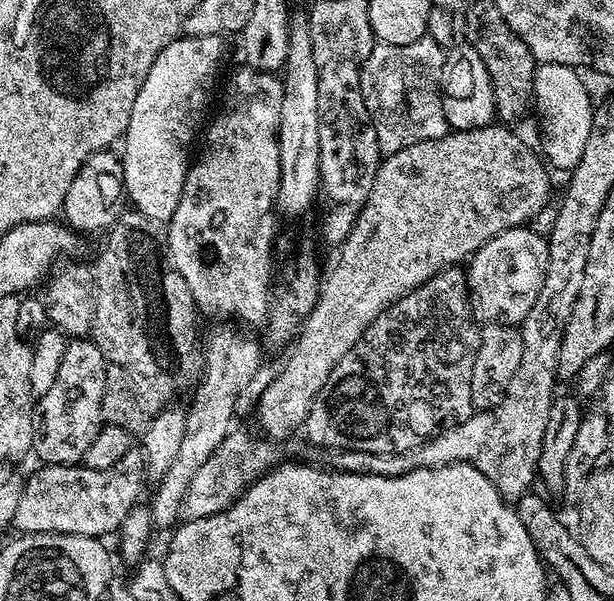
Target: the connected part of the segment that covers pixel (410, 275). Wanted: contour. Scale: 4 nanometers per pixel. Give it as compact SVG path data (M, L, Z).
M492 125L472 131L451 131L437 140L419 141L415 145L410 145L409 148L401 149L400 152L386 156L380 162L377 177L373 181L373 189L369 189L369 197L363 202L363 207L359 210L359 216L349 233L349 237L338 248L339 260L336 261L335 268L328 275L326 272L325 280L319 290L319 299L316 301L314 309L307 314L306 319L303 320L294 336L293 342L290 344L290 346L292 345L291 352L288 353L287 360L284 361L283 368L279 371L279 376L259 395L260 429L258 428L258 430L268 440L283 439L286 435L293 434L298 427L300 430L306 424L307 415L311 411L311 403L321 393L325 381L329 381L329 373L333 373L333 365L337 365L337 361L341 361L341 357L345 357L345 353L349 353L349 349L353 349L353 345L363 338L365 329L369 329L371 322L386 307L392 307L401 297L405 297L410 291L420 287L421 284L428 283L434 275L439 274L447 267L462 264L462 259L463 262L470 260L471 256L476 251L480 251L493 236L514 227L530 224L532 222L530 219L534 220L548 206L547 202L551 199L551 179L547 176L548 164L540 158L537 151L537 156L535 156L534 149L521 136L514 135L511 130L512 128L507 125Z

